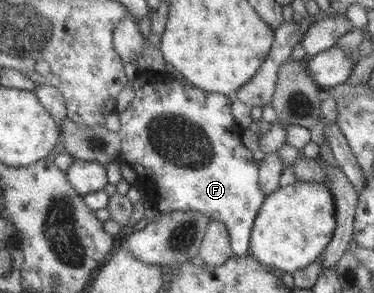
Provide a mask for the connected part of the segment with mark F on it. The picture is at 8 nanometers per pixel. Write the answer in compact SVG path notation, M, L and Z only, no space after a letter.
M137 71L133 81L129 83L134 95L131 102L126 107L126 110L118 113L120 129L116 133L120 138L120 158L129 165L129 168L132 168L135 174L138 174L135 180L137 188L144 194L143 196L149 198L149 202L155 204L155 208L158 209L159 213L171 211L197 211L206 214L212 220L221 222L221 224L225 225L225 229L228 230L232 256L237 256L237 258L247 256L249 252L250 230L253 227L253 221L257 216L257 211L261 208L265 194L260 189L258 183L258 160L253 159L252 152L241 143L246 129L234 121L230 111L229 96L215 92L205 92L195 86L189 87L183 85L183 83L179 83L173 75L169 72L166 73L165 71Z

